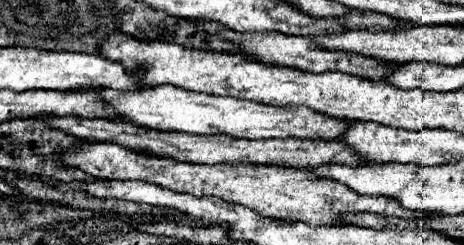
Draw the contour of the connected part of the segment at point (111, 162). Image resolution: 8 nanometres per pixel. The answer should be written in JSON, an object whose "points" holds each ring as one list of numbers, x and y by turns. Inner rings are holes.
{"points":[[95,143,83,149,83,153,67,153,67,161,75,161,79,169,99,179,117,179,117,181,145,181,175,193,189,193,195,197,217,195,229,203,245,205,257,211,263,217,281,219,281,221,303,221,309,225,345,225,341,215,345,213,377,213,385,217,401,217,401,219,421,219,429,213,423,211,407,211,399,205,399,201,391,197,363,197,349,189,347,185,339,185,339,181,331,181,329,177,315,177,315,173,305,173,299,169,271,169,267,165,197,165,183,163,167,157,143,155,131,149,123,149,115,143]]}

